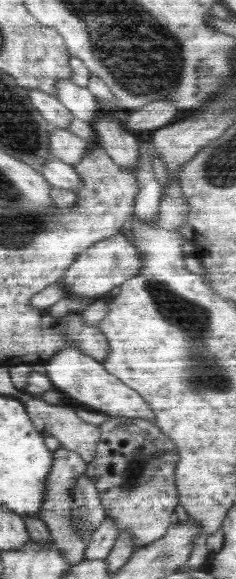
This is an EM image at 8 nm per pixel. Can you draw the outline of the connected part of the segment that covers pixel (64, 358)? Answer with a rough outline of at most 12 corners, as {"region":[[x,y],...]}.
{"region":[[77,345],[45,372],[59,392],[111,417],[156,420],[138,392]]}

